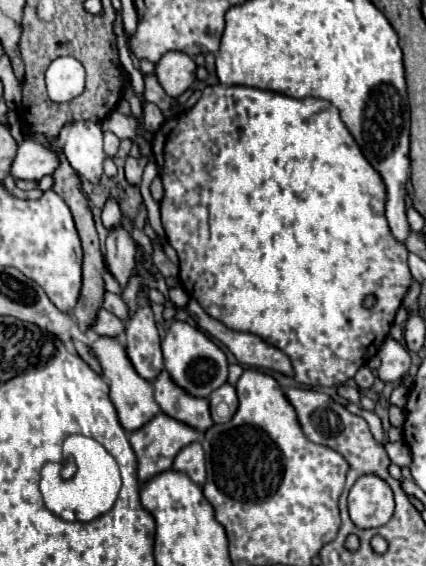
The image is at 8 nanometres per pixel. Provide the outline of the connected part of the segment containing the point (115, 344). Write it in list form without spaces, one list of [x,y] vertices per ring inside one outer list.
[[[98,337],[92,345],[90,345],[90,353],[98,359],[98,363],[102,365],[104,371],[104,379],[110,385],[110,397],[112,403],[118,411],[118,419],[122,423],[122,427],[126,431],[136,431],[140,429],[144,423],[148,423],[158,411],[158,403],[154,401],[154,391],[150,381],[146,381],[144,377],[140,377],[136,373],[136,369],[132,367],[132,361],[128,359],[126,347],[118,341],[118,337]]]

